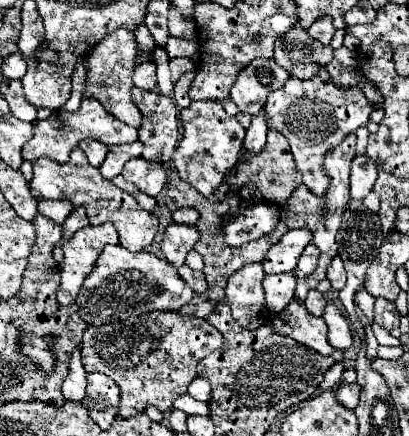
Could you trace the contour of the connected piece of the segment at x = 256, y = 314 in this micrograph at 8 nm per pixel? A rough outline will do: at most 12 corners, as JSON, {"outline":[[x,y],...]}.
{"outline":[[261,263],[245,265],[225,289],[233,318],[249,331],[269,317]]}

